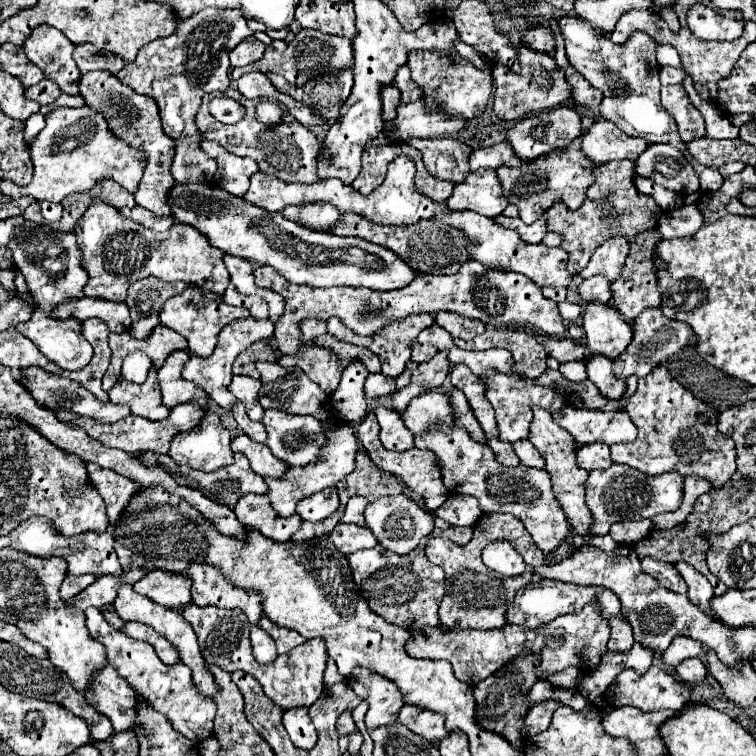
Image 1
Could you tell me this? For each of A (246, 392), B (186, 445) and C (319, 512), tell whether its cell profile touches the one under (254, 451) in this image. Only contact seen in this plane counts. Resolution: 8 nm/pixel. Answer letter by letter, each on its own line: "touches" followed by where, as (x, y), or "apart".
A: apart
B: touches (230, 446)
C: apart

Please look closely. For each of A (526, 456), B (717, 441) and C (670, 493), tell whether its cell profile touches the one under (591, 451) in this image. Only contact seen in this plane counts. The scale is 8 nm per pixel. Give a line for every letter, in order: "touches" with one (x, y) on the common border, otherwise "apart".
A: apart
B: touches (610, 455)
C: touches (601, 469)

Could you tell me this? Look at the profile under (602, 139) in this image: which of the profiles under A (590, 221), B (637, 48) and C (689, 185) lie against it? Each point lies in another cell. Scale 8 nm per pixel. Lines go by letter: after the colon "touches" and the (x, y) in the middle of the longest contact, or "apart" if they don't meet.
A: touches (619, 160)
B: touches (622, 130)
C: touches (641, 153)

